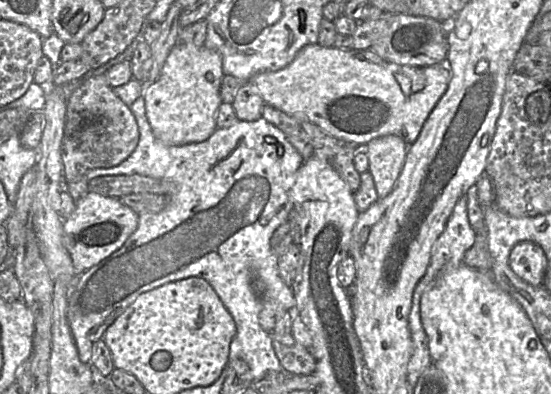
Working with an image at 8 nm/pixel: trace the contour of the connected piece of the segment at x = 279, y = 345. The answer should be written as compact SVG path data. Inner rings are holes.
M292 334L273 337L273 346L282 367L289 374L308 375L315 372L316 361L310 348L299 344Z

